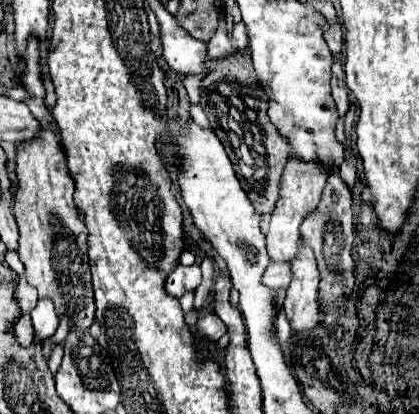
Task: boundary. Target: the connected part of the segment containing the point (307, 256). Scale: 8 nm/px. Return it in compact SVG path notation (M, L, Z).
M299 248L299 256L291 260L293 280L287 288L287 296L283 302L283 310L291 324L293 332L311 332L319 324L319 268L311 248Z

